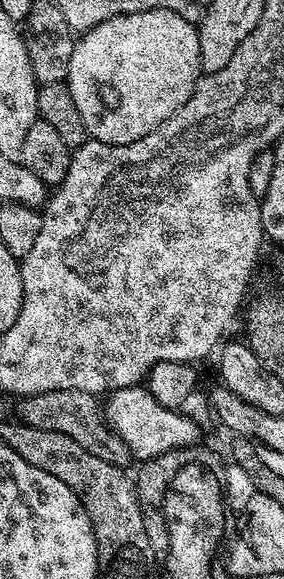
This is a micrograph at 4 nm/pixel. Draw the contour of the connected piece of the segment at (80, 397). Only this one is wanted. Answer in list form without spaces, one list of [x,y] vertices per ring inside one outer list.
[[[51,390],[47,393],[27,395],[18,400],[18,420],[35,429],[47,432],[63,433],[76,444],[87,450],[87,453],[102,458],[116,467],[130,466],[133,458],[126,443],[114,433],[104,419],[100,400],[85,390]]]

